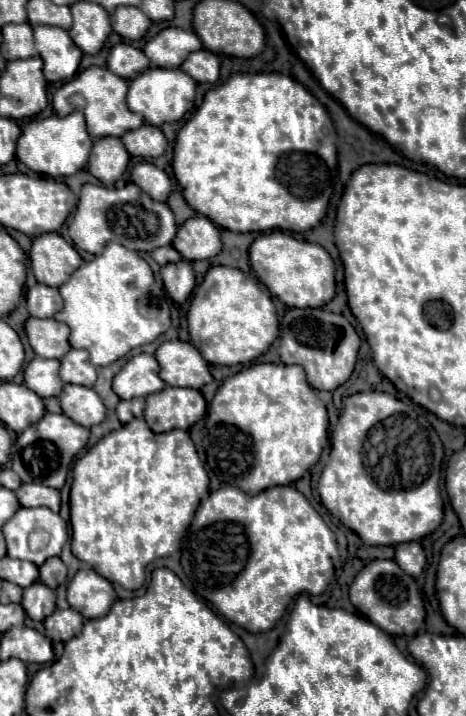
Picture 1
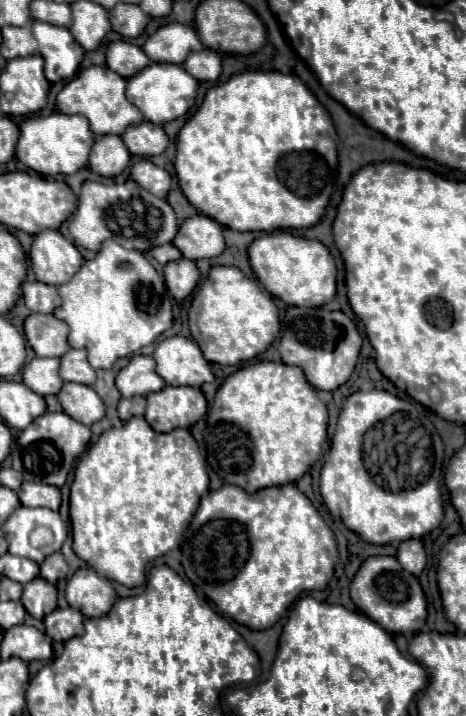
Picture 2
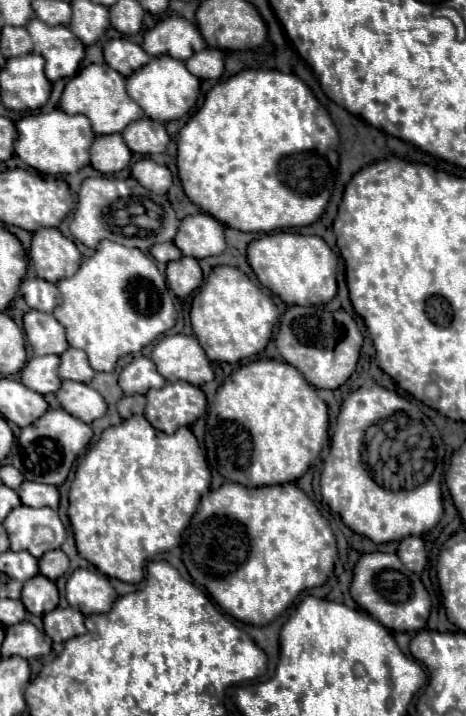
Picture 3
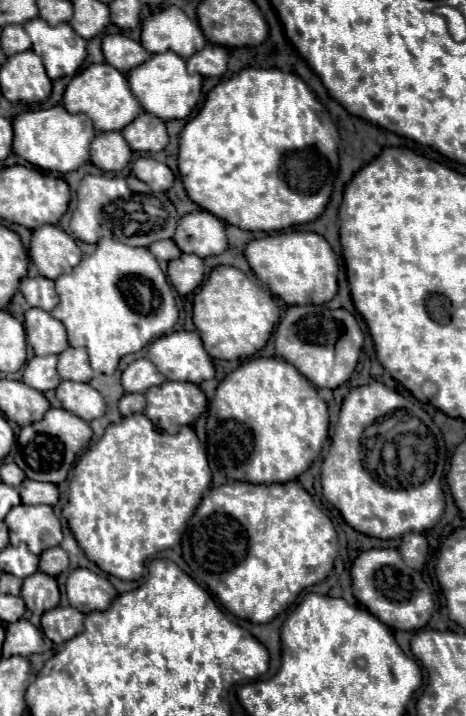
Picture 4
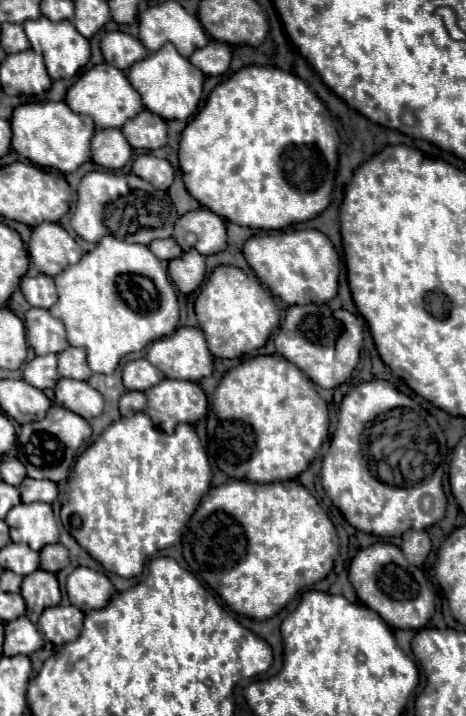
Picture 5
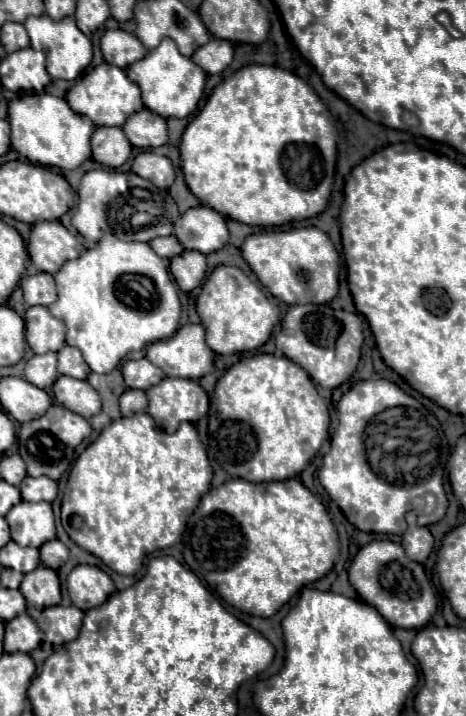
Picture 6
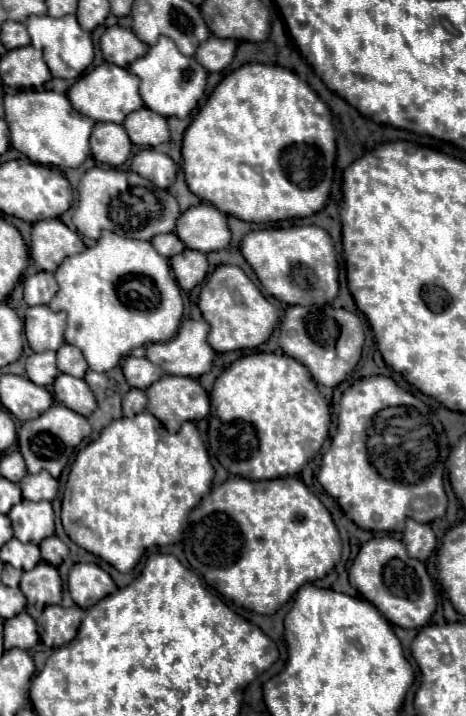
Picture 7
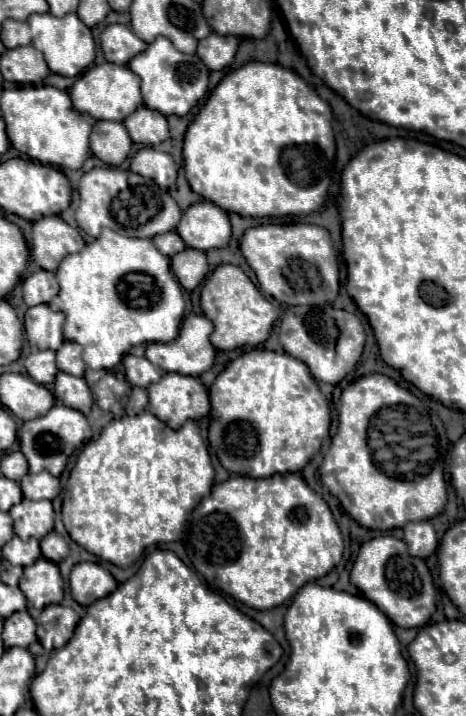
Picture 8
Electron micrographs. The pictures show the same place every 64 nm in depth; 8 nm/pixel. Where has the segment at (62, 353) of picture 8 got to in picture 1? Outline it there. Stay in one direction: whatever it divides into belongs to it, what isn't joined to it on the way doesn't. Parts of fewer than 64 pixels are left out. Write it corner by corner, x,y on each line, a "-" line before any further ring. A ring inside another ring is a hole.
70,350
62,360
60,378
68,384
80,384
92,388
96,382
96,368
84,350

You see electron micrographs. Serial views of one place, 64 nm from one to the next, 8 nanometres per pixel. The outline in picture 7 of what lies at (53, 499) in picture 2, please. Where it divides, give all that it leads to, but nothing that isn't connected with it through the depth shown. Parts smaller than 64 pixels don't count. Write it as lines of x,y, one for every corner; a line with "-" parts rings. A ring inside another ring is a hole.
40,472
36,476
26,474
24,480
20,482
20,490
22,496
32,502
54,500
58,494
58,482
52,476
48,476
48,472

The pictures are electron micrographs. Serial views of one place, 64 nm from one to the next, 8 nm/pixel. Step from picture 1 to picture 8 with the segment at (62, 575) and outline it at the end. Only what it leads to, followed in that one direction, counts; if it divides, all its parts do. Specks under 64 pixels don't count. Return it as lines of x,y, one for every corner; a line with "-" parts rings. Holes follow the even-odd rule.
50,532
40,540
40,550
42,550
42,556
54,564
62,562
68,556
68,544
56,532

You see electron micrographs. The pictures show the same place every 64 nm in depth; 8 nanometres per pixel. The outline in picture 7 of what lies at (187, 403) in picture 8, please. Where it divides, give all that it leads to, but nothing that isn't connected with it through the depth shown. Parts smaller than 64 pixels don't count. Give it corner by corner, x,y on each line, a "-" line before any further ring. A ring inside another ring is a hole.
162,376
146,390
146,410
156,416
168,432
178,432
182,422
198,422
208,416
206,390
194,378

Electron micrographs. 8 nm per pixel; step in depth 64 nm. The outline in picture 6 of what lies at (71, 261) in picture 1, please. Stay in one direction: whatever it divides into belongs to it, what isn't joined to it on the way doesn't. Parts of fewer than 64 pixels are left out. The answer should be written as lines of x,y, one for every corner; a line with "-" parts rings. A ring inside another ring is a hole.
40,222
27,242
30,260
40,272
56,274
64,262
78,258
84,246
60,222

